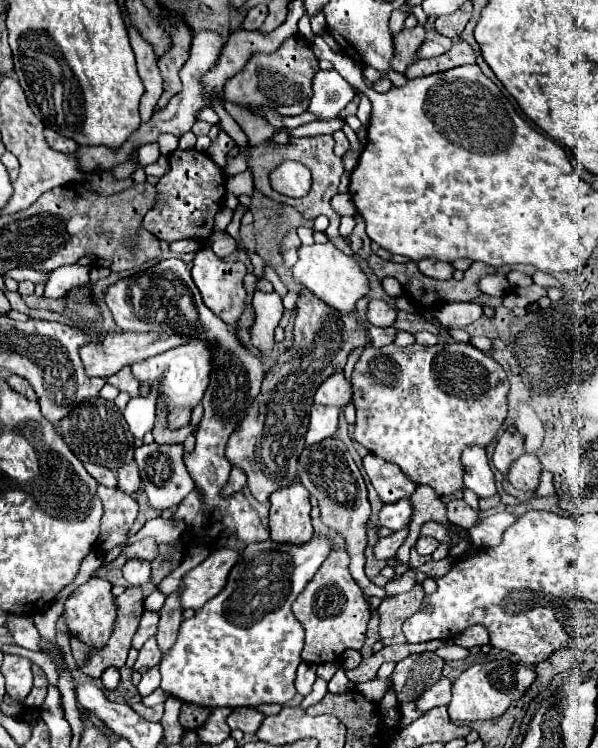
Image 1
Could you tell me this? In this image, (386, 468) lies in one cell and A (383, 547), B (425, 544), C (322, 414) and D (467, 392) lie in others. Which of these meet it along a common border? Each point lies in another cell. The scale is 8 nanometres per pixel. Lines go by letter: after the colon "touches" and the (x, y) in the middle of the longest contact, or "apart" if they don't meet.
A: apart
B: apart
C: apart
D: touches (395, 464)

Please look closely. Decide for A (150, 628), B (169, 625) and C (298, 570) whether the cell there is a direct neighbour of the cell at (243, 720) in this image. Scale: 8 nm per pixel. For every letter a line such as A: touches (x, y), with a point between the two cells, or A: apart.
A: apart
B: apart
C: touches (244, 707)

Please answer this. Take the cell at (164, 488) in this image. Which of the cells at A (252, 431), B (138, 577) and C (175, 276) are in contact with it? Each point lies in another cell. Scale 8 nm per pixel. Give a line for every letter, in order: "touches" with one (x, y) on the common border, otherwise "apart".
A: apart
B: apart
C: touches (192, 480)

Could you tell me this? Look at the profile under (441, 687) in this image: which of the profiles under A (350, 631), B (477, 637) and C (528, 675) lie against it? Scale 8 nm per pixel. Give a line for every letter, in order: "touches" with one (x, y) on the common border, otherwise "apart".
A: apart
B: apart
C: touches (451, 693)

